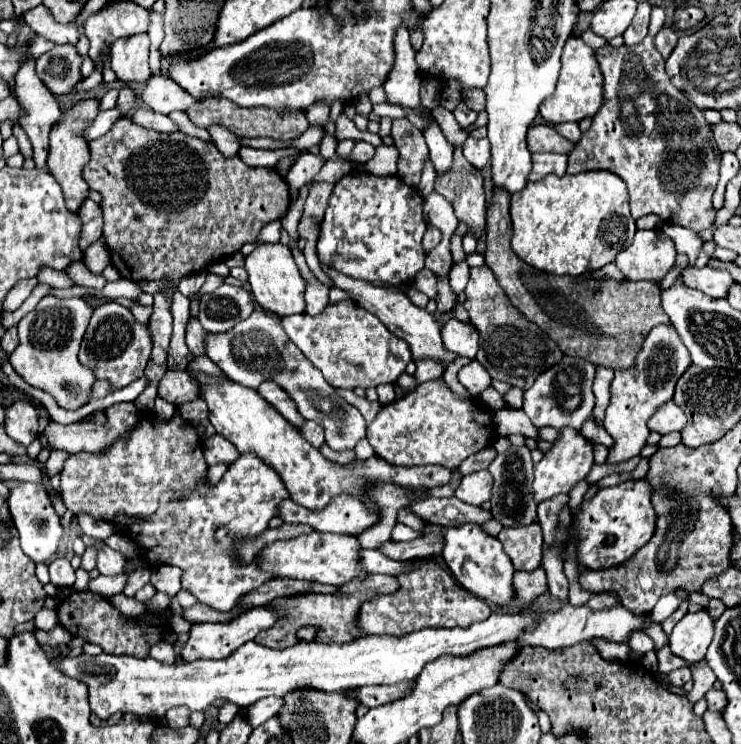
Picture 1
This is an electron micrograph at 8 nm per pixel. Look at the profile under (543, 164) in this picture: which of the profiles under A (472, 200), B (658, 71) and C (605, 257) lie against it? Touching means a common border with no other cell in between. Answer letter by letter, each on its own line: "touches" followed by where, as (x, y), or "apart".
A: apart
B: touches (566, 163)
C: touches (544, 177)

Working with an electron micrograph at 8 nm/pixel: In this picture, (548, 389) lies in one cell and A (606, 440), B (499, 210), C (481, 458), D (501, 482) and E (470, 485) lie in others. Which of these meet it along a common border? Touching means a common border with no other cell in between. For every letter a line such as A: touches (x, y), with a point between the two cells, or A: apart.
A: touches (585, 422)
B: touches (582, 358)
C: apart
D: apart
E: apart

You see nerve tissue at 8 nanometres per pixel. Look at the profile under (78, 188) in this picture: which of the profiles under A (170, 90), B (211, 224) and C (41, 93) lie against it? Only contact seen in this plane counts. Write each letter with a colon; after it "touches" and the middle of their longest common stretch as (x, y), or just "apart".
A: apart
B: touches (84, 165)
C: touches (49, 142)

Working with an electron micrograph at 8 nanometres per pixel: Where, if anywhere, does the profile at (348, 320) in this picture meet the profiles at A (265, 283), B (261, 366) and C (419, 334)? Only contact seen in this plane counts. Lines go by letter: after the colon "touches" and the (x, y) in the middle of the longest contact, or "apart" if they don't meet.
A: touches (292, 315)
B: touches (305, 356)
C: touches (385, 326)

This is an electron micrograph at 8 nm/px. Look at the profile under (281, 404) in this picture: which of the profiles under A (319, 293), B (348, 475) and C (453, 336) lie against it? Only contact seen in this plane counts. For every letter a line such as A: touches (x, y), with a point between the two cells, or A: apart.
A: apart
B: touches (276, 409)
C: apart

